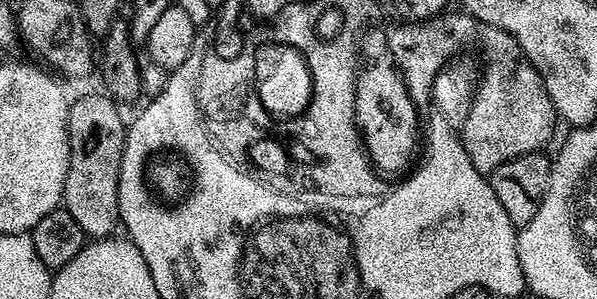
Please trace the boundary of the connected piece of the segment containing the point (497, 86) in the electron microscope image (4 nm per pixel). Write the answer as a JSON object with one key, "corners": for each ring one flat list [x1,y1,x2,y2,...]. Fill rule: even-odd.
{"corners":[[499,30,491,51,493,81,482,78,478,82,467,121,461,128,462,143,475,169,485,173,520,155,541,151,559,124,557,110,553,107,539,73,527,61,515,37]]}

